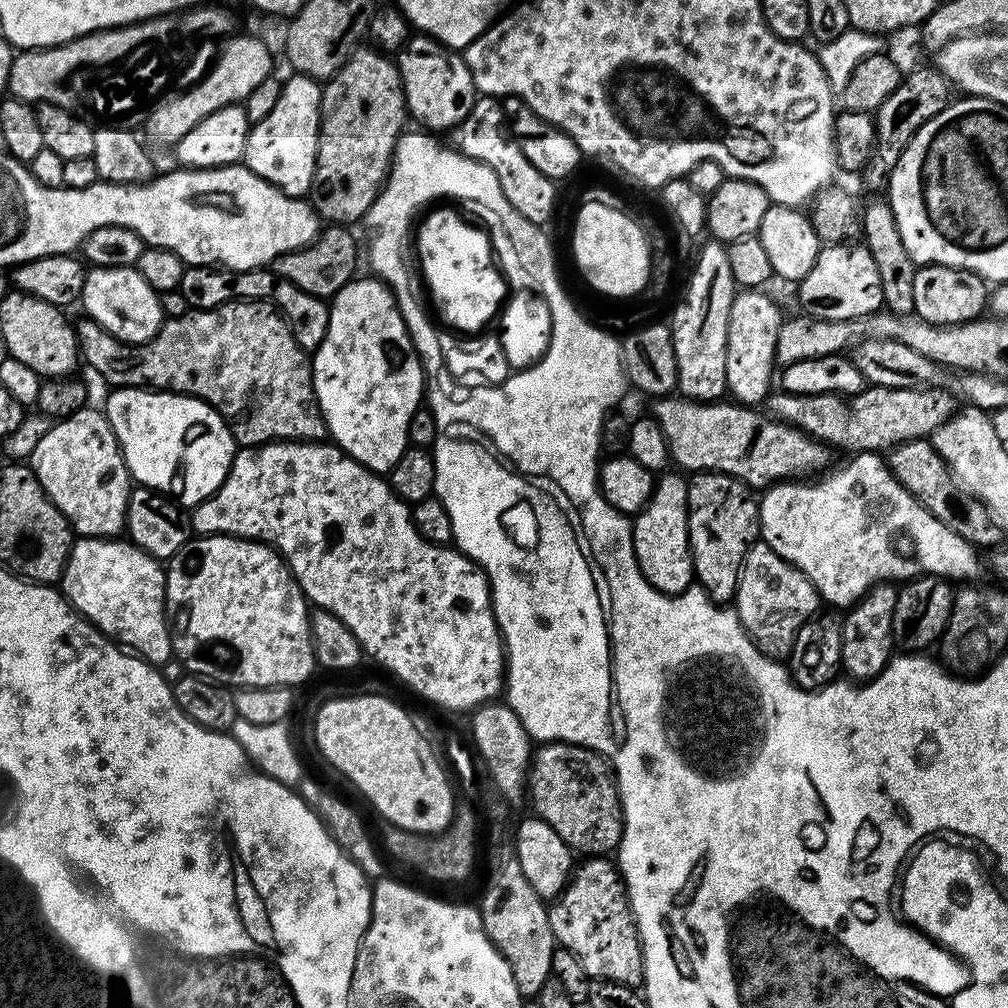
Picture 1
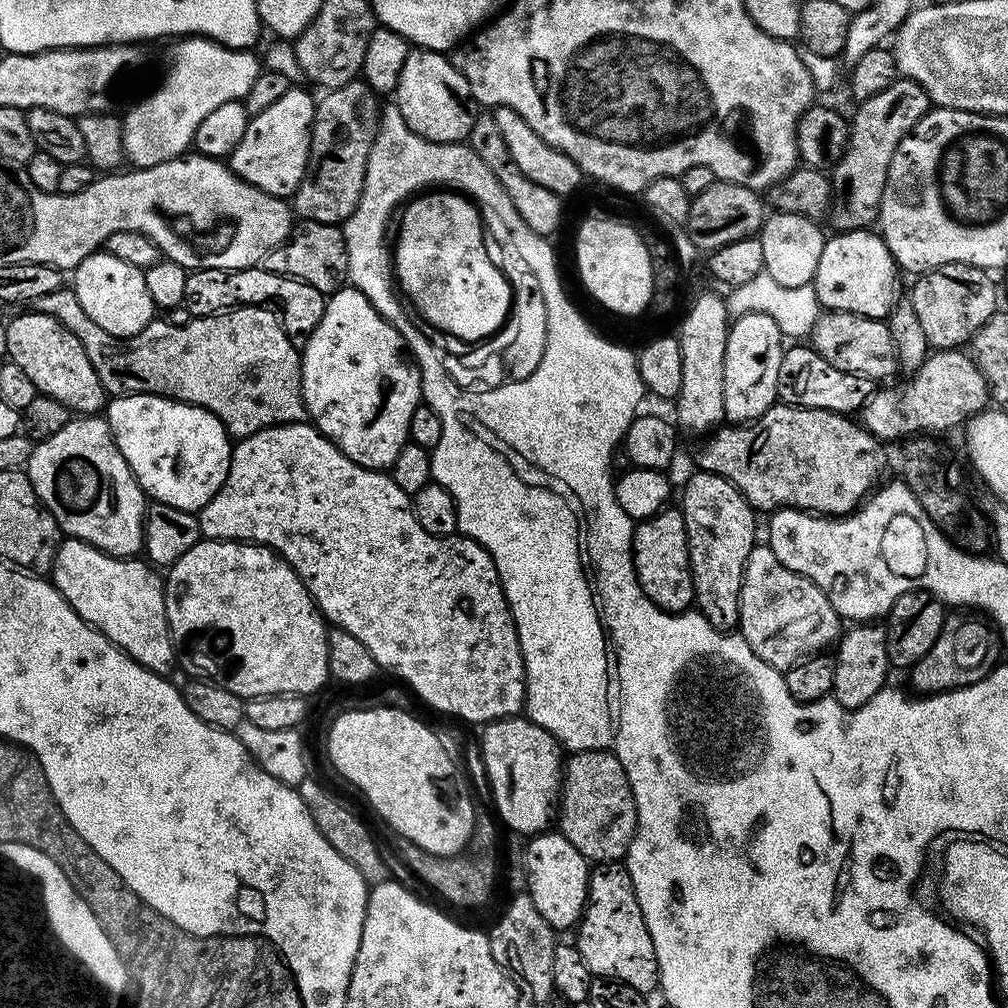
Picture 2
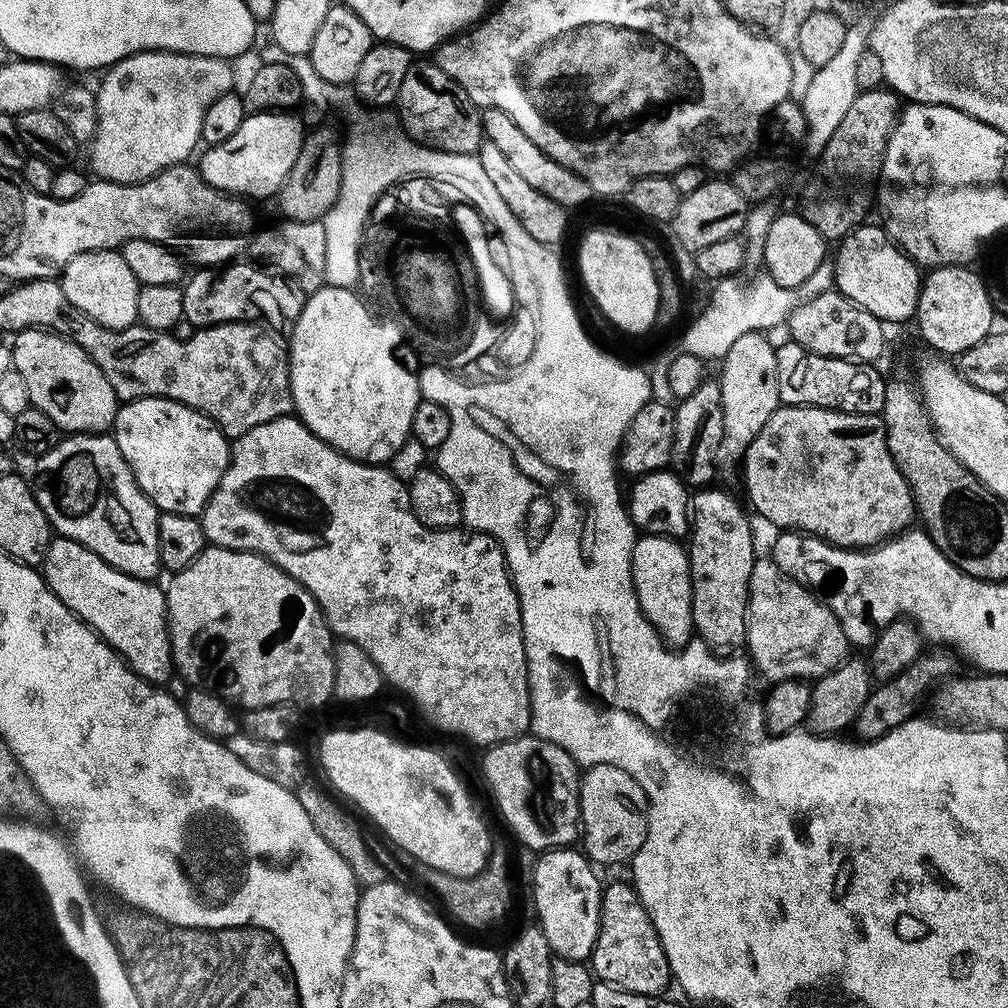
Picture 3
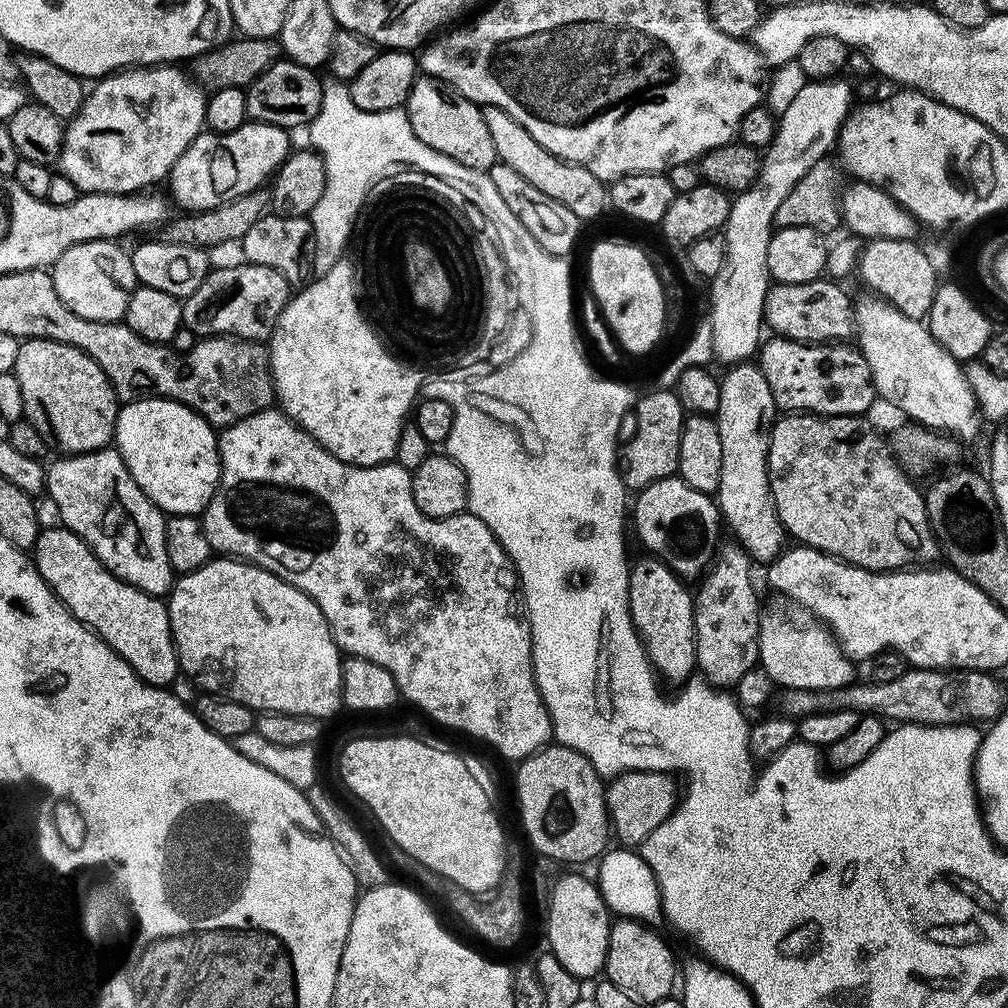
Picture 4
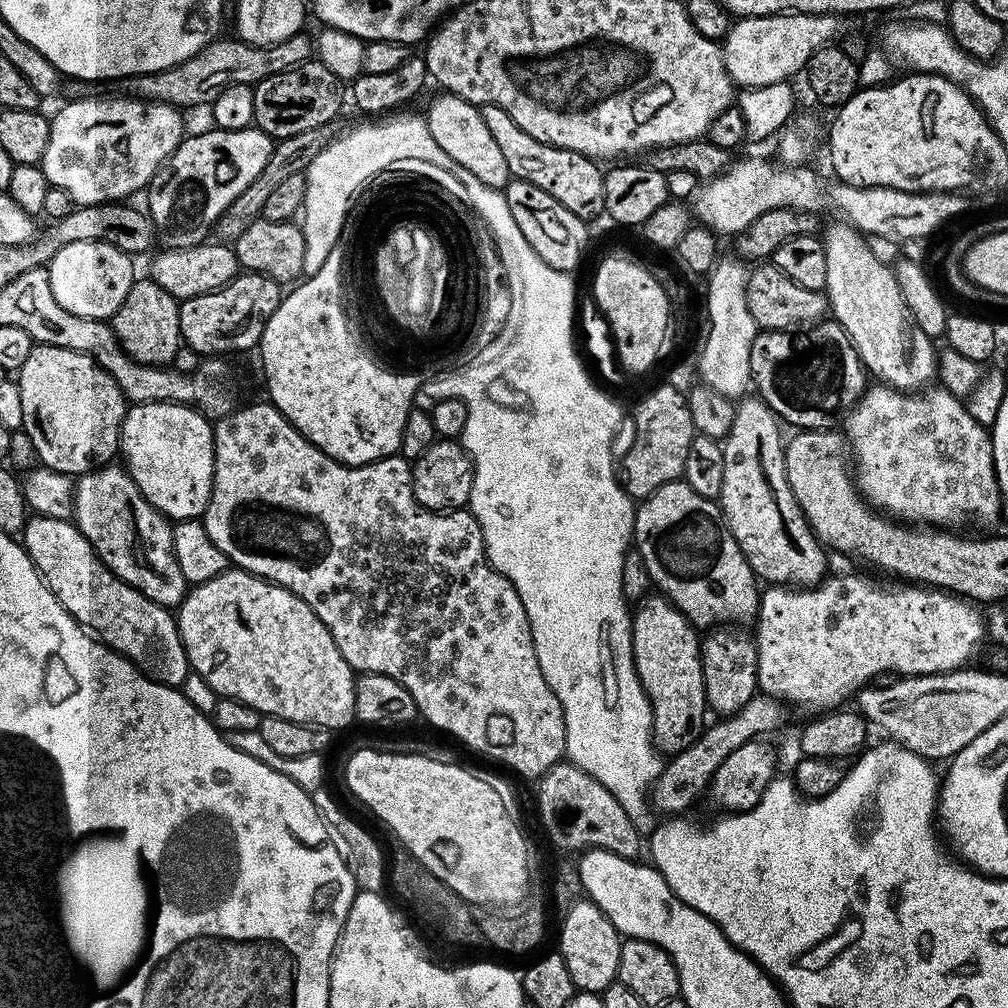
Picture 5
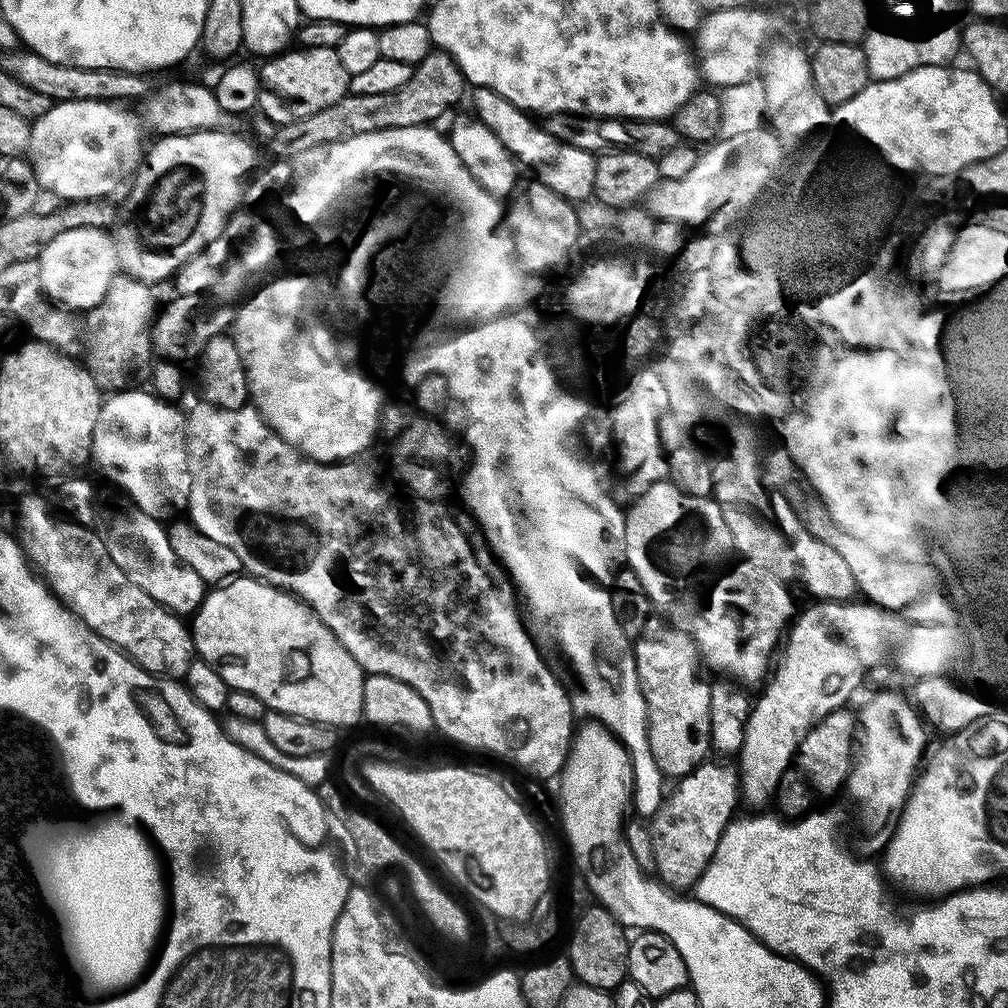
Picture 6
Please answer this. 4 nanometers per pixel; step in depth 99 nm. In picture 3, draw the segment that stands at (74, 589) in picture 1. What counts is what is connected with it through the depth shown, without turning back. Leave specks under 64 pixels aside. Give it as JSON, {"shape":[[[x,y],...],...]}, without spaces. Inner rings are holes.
{"shape":[[[56,538],[51,541],[48,553],[44,558],[42,565],[42,575],[48,583],[48,588],[58,599],[68,598],[64,605],[70,609],[72,613],[79,616],[101,640],[107,642],[111,648],[116,649],[121,657],[134,669],[137,676],[143,676],[145,680],[160,686],[174,676],[174,661],[172,658],[172,638],[168,634],[168,601],[166,592],[163,587],[159,588],[159,583],[150,580],[139,580],[125,572],[119,572],[114,566],[110,566],[102,558],[98,558],[98,554],[91,552],[86,546],[82,546],[76,540],[66,540]],[[118,592],[140,592],[140,618],[138,612],[126,612],[122,610],[122,600],[118,596]]]}

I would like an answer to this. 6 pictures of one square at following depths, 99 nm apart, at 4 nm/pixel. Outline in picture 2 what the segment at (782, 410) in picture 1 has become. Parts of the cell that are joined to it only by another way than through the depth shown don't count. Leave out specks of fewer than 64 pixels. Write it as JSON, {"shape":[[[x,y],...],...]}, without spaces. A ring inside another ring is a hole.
{"shape":[[[946,348],[933,351],[924,360],[924,365],[915,369],[912,381],[902,388],[884,388],[873,391],[871,398],[865,402],[858,413],[859,423],[863,424],[870,434],[874,434],[881,442],[900,440],[913,434],[936,434],[932,432],[948,432],[970,420],[977,412],[985,411],[990,404],[988,379],[980,373],[980,367],[967,351],[957,348]]]}

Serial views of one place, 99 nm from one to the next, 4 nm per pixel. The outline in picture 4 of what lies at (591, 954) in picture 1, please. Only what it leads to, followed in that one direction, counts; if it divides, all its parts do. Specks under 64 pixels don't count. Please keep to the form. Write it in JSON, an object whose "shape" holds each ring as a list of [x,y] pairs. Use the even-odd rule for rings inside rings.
{"shape":[[[613,919],[610,946],[606,950],[603,975],[614,986],[622,986],[632,996],[650,1006],[659,1000],[669,999],[678,988],[678,964],[672,948],[643,920]]]}

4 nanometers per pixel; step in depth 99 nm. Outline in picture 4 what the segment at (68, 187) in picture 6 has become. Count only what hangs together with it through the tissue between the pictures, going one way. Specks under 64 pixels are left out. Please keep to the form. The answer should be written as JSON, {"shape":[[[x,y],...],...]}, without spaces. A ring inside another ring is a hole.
{"shape":[[[133,66],[125,68],[121,71],[111,73],[103,78],[95,81],[96,89],[89,91],[84,98],[84,104],[78,110],[78,114],[73,116],[71,120],[67,121],[64,129],[64,145],[60,151],[60,159],[58,161],[58,168],[64,171],[64,176],[73,184],[74,187],[80,188],[81,193],[87,194],[89,192],[109,192],[110,194],[118,194],[119,196],[126,196],[129,194],[140,194],[148,188],[151,184],[156,184],[165,179],[171,173],[174,162],[178,162],[178,158],[182,158],[182,154],[186,150],[186,146],[190,146],[190,142],[194,142],[194,138],[199,136],[202,129],[205,127],[204,123],[204,106],[206,103],[205,89],[201,88],[196,83],[191,75],[188,76],[183,72],[183,67],[180,66]]]}

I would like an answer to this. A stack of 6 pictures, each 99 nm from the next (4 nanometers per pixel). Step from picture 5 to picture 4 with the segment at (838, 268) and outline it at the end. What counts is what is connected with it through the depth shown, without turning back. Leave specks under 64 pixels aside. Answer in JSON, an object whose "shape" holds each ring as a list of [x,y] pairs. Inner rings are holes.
{"shape":[[[868,298],[872,300],[855,301],[856,310],[856,331],[855,335],[860,336],[858,347],[861,354],[866,358],[870,366],[872,381],[876,387],[876,395],[881,401],[893,404],[900,412],[908,415],[909,421],[933,430],[943,430],[945,433],[953,432],[964,440],[972,440],[980,432],[982,417],[977,409],[975,395],[973,394],[970,382],[965,376],[965,369],[961,361],[956,360],[947,352],[928,331],[927,323],[908,318],[886,300],[879,298]]]}

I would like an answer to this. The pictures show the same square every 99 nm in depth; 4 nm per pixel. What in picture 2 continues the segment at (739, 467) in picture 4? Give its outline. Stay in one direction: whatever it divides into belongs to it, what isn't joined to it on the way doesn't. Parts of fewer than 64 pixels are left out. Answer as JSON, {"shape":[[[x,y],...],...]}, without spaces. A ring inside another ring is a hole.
{"shape":[[[747,313],[735,317],[729,323],[726,338],[724,411],[724,419],[729,425],[755,422],[777,403],[778,369],[782,367],[785,340],[778,323],[766,313]]]}

